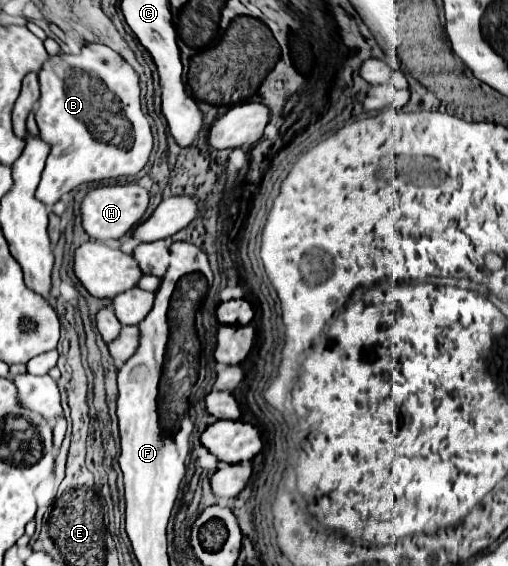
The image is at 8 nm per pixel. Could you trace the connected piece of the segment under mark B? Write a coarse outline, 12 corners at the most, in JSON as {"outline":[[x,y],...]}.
{"outline":[[99,43],[59,51],[33,113],[35,197],[137,175],[153,151],[139,77]]}

